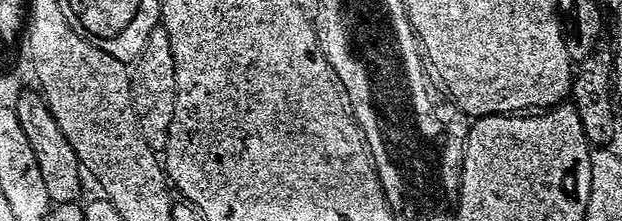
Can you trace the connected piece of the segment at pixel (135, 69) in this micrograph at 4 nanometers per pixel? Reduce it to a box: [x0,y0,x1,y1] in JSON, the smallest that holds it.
[130,25,176,153]

